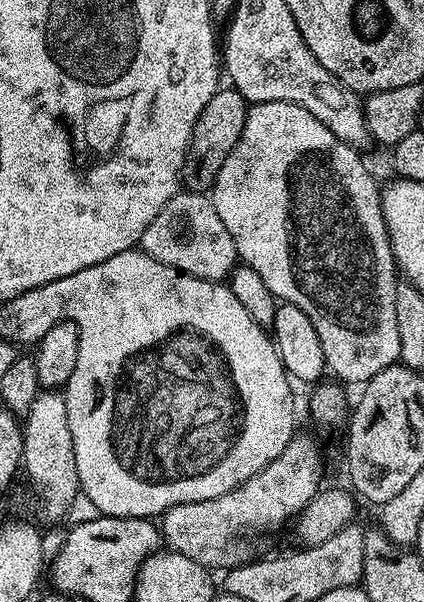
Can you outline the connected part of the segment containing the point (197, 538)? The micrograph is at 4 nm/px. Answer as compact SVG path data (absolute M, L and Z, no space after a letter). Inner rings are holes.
M303 432L297 433L274 461L250 476L250 480L238 484L238 488L210 500L174 504L174 508L165 510L158 518L161 539L167 549L190 556L203 566L239 566L249 557L248 542L244 538L262 530L276 530L287 522L289 525L321 491L323 474L324 462L315 440Z

